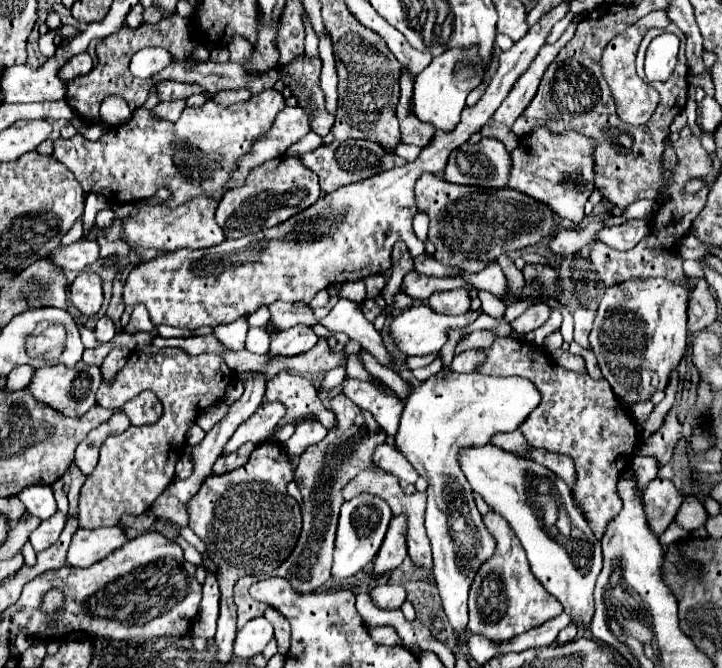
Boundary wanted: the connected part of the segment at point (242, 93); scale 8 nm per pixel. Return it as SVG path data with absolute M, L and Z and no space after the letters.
M242 88L242 90L222 90L218 94L214 94L214 100L220 104L234 104L238 100L248 100L250 98L250 90Z

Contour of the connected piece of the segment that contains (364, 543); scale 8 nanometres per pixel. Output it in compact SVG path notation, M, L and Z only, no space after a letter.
M362 492L360 496L352 498L350 502L342 504L340 512L340 522L338 522L338 532L336 532L336 550L334 550L334 566L332 566L332 576L334 578L350 578L364 570L366 564L374 560L378 554L378 548L386 536L388 524L392 520L392 510L390 506L368 492Z

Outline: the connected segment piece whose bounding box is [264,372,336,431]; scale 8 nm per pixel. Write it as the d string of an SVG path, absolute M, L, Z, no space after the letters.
M280 372L272 380L268 380L264 402L274 402L274 400L286 406L286 418L277 424L275 431L288 424L290 420L296 420L308 414L316 416L316 420L320 420L326 428L336 428L334 414L324 408L318 396L318 390L304 376Z

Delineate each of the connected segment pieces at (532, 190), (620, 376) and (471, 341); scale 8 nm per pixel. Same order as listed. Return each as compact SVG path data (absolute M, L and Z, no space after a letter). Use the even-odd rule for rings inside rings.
M536 128L532 136L520 140L520 146L512 152L510 188L544 202L558 218L580 226L584 220L584 204L594 190L594 162L592 140L586 140L578 132L566 132L564 136L550 134L546 128Z
M664 278L626 280L606 288L590 332L590 344L596 352L602 376L608 380L620 404L634 408L640 402L650 402L656 390L666 390L670 374L678 370L686 354L688 296L686 286L672 284ZM636 362L638 372L634 372Z
M478 330L478 332L472 332L470 336L466 336L458 346L456 346L456 352L464 352L466 348L488 348L492 342L496 340L496 336L488 330Z

